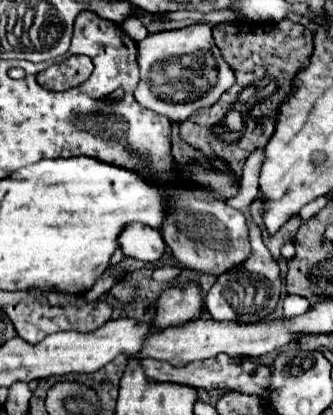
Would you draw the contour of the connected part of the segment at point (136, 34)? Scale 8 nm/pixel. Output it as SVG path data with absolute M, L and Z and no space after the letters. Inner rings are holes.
M129 17L129 19L121 25L121 29L123 29L129 37L133 37L135 41L141 41L141 39L147 37L147 29L145 29L145 25L143 25L139 19L135 19L135 17Z

